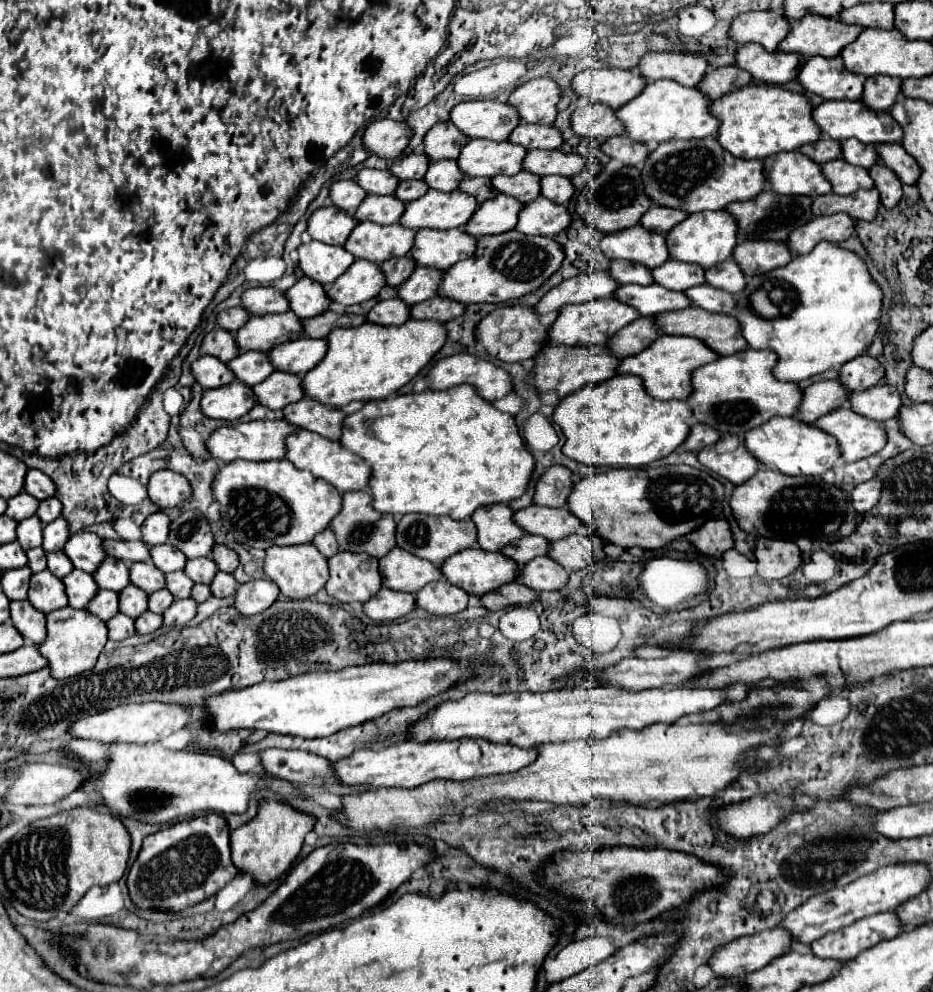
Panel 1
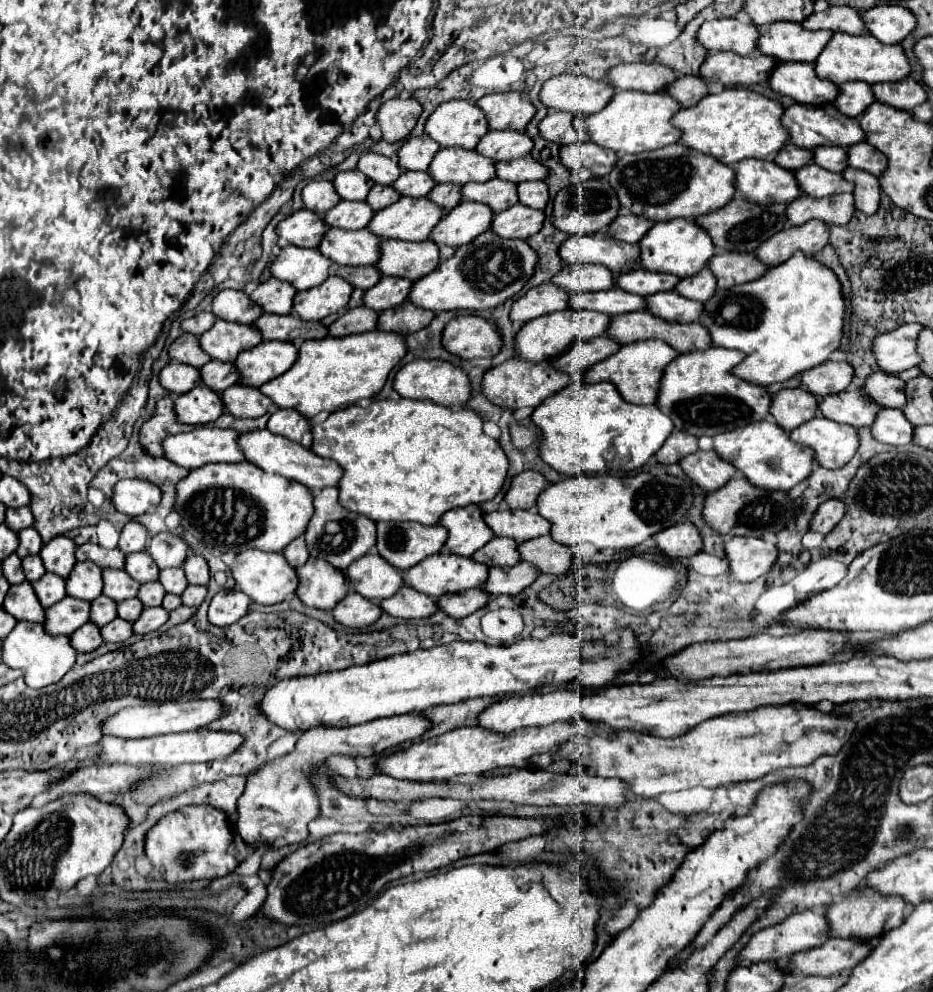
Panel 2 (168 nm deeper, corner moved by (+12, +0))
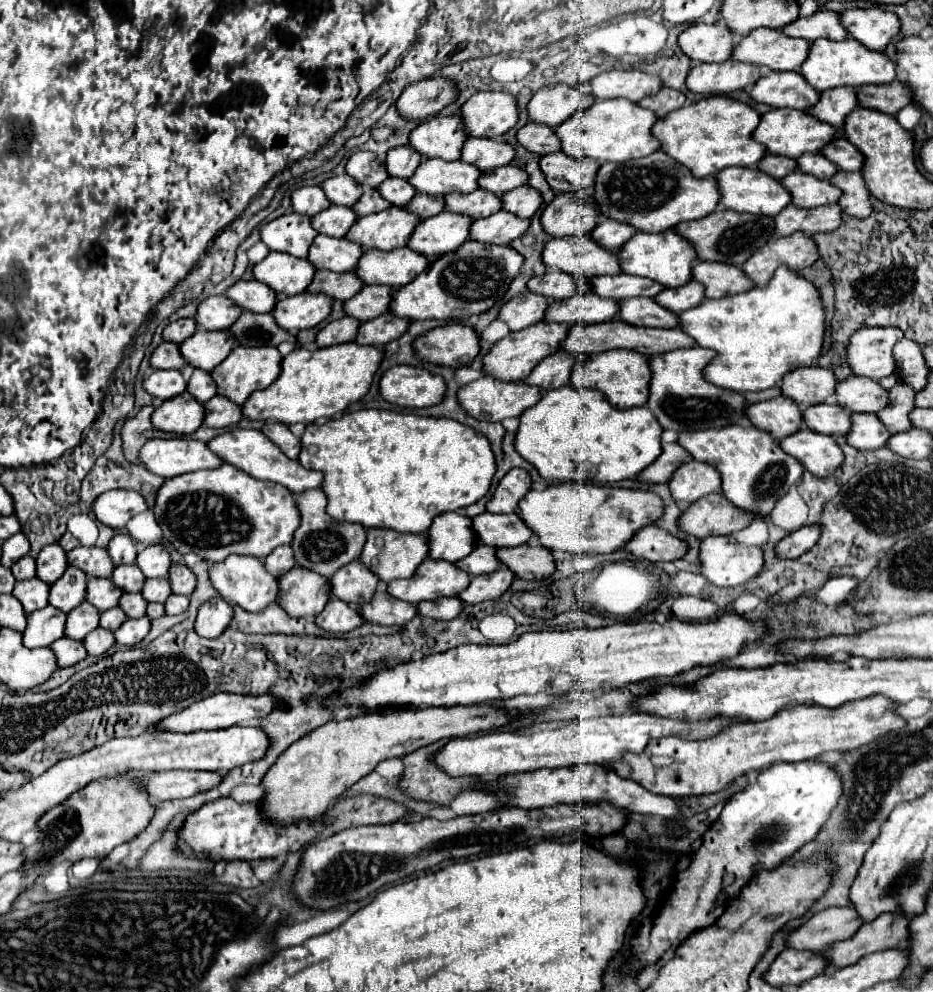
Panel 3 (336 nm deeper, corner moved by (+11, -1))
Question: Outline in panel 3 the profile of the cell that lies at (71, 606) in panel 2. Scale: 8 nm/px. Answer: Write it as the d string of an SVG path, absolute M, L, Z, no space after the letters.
M45 606L27 616L27 628L23 630L23 646L45 648L63 636L67 614Z

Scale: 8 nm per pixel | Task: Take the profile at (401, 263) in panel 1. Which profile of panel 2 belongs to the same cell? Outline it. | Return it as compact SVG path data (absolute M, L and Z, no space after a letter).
M360 265L360 267L340 267L336 271L340 277L344 277L346 281L350 281L354 287L358 289L370 289L372 285L376 285L380 281L380 273L378 269L374 269L374 265Z

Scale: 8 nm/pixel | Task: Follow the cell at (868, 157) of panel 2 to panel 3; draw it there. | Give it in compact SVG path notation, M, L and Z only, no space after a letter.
M847 138L831 140L827 146L823 146L821 154L845 172L859 172L863 168L863 154Z

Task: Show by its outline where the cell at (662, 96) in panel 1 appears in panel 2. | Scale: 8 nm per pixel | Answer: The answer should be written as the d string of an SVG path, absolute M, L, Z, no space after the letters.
M620 91L600 113L580 117L578 127L590 133L590 141L606 149L612 149L618 155L642 153L642 151L672 145L682 137L682 131L678 135L678 127L672 125L672 115L676 115L680 109L682 105L678 105L678 101L674 101L674 97L670 97L670 93L664 93L664 91L658 91L658 93Z

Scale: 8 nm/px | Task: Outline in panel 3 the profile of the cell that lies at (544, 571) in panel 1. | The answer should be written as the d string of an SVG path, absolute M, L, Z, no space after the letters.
M499 568L491 574L473 576L469 586L459 594L459 600L463 604L479 604L485 600L497 600L513 582L511 570Z

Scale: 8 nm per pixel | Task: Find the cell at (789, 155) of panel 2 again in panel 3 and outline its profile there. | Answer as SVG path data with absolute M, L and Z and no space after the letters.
M765 154L761 158L761 162L757 164L757 168L765 174L769 174L771 178L785 178L787 174L795 172L797 170L797 164L793 158L787 158L787 156L773 156L773 154Z

